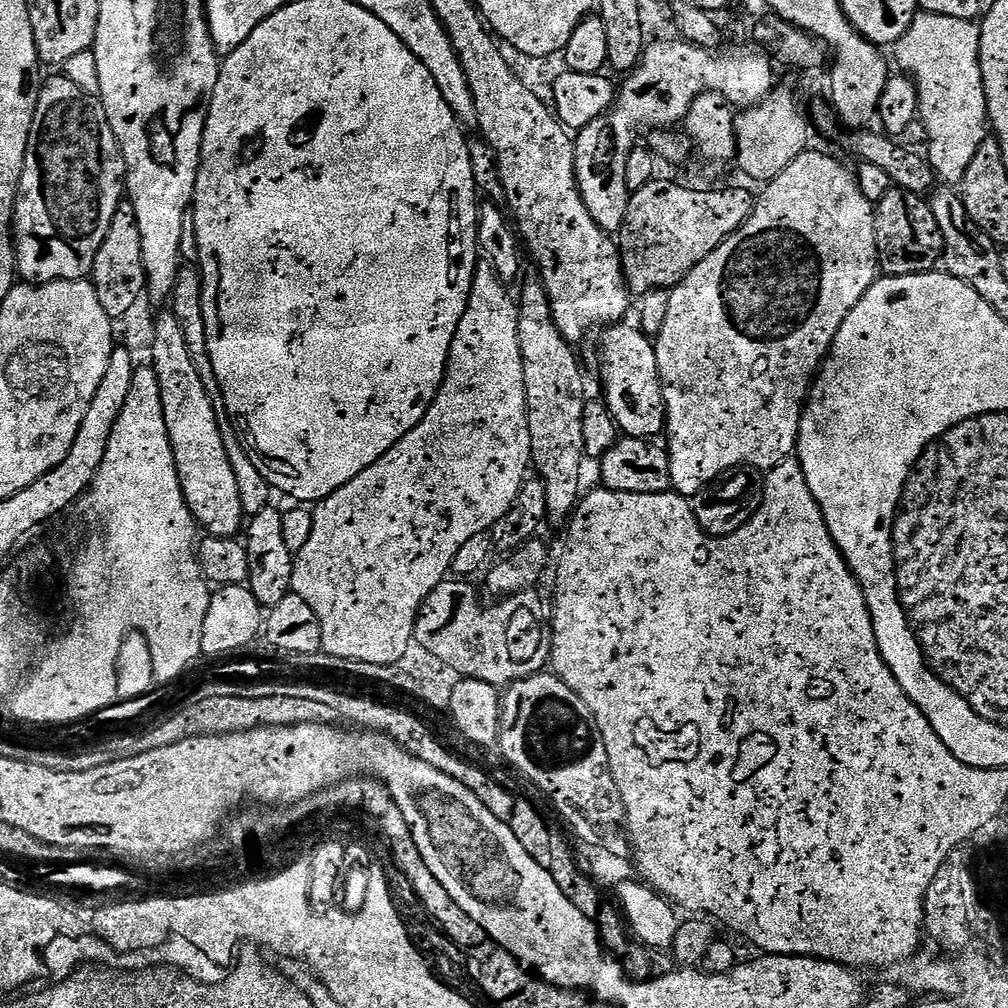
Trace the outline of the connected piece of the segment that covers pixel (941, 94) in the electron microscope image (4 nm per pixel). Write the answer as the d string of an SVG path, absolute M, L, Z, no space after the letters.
M924 12L917 15L915 22L906 30L906 34L895 45L894 51L900 55L901 69L914 77L920 93L919 119L924 119L924 128L928 131L928 150L926 157L937 177L963 177L964 171L974 162L980 147L990 136L988 103L986 90L982 82L980 65L980 26L979 23L963 20L954 16L943 16L937 12Z

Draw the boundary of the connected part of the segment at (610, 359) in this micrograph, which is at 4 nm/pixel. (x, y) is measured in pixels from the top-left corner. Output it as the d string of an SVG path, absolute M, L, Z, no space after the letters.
M621 322L611 325L604 336L604 393L602 399L608 406L608 412L616 422L617 429L624 436L642 436L656 438L665 431L666 413L664 410L665 387L660 382L656 346L650 337L635 323Z

